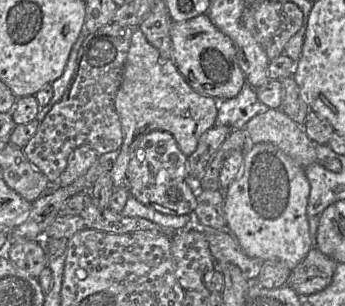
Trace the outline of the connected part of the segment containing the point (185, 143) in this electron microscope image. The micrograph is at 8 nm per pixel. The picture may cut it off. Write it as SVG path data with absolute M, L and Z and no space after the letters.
M134 28L122 83L115 96L115 109L122 125L123 142L114 155L110 171L114 188L128 189L128 164L145 134L154 130L170 133L182 153L188 157L196 150L200 137L214 126L218 106L218 100L194 91L179 73L174 61L163 58L147 41L143 32Z

